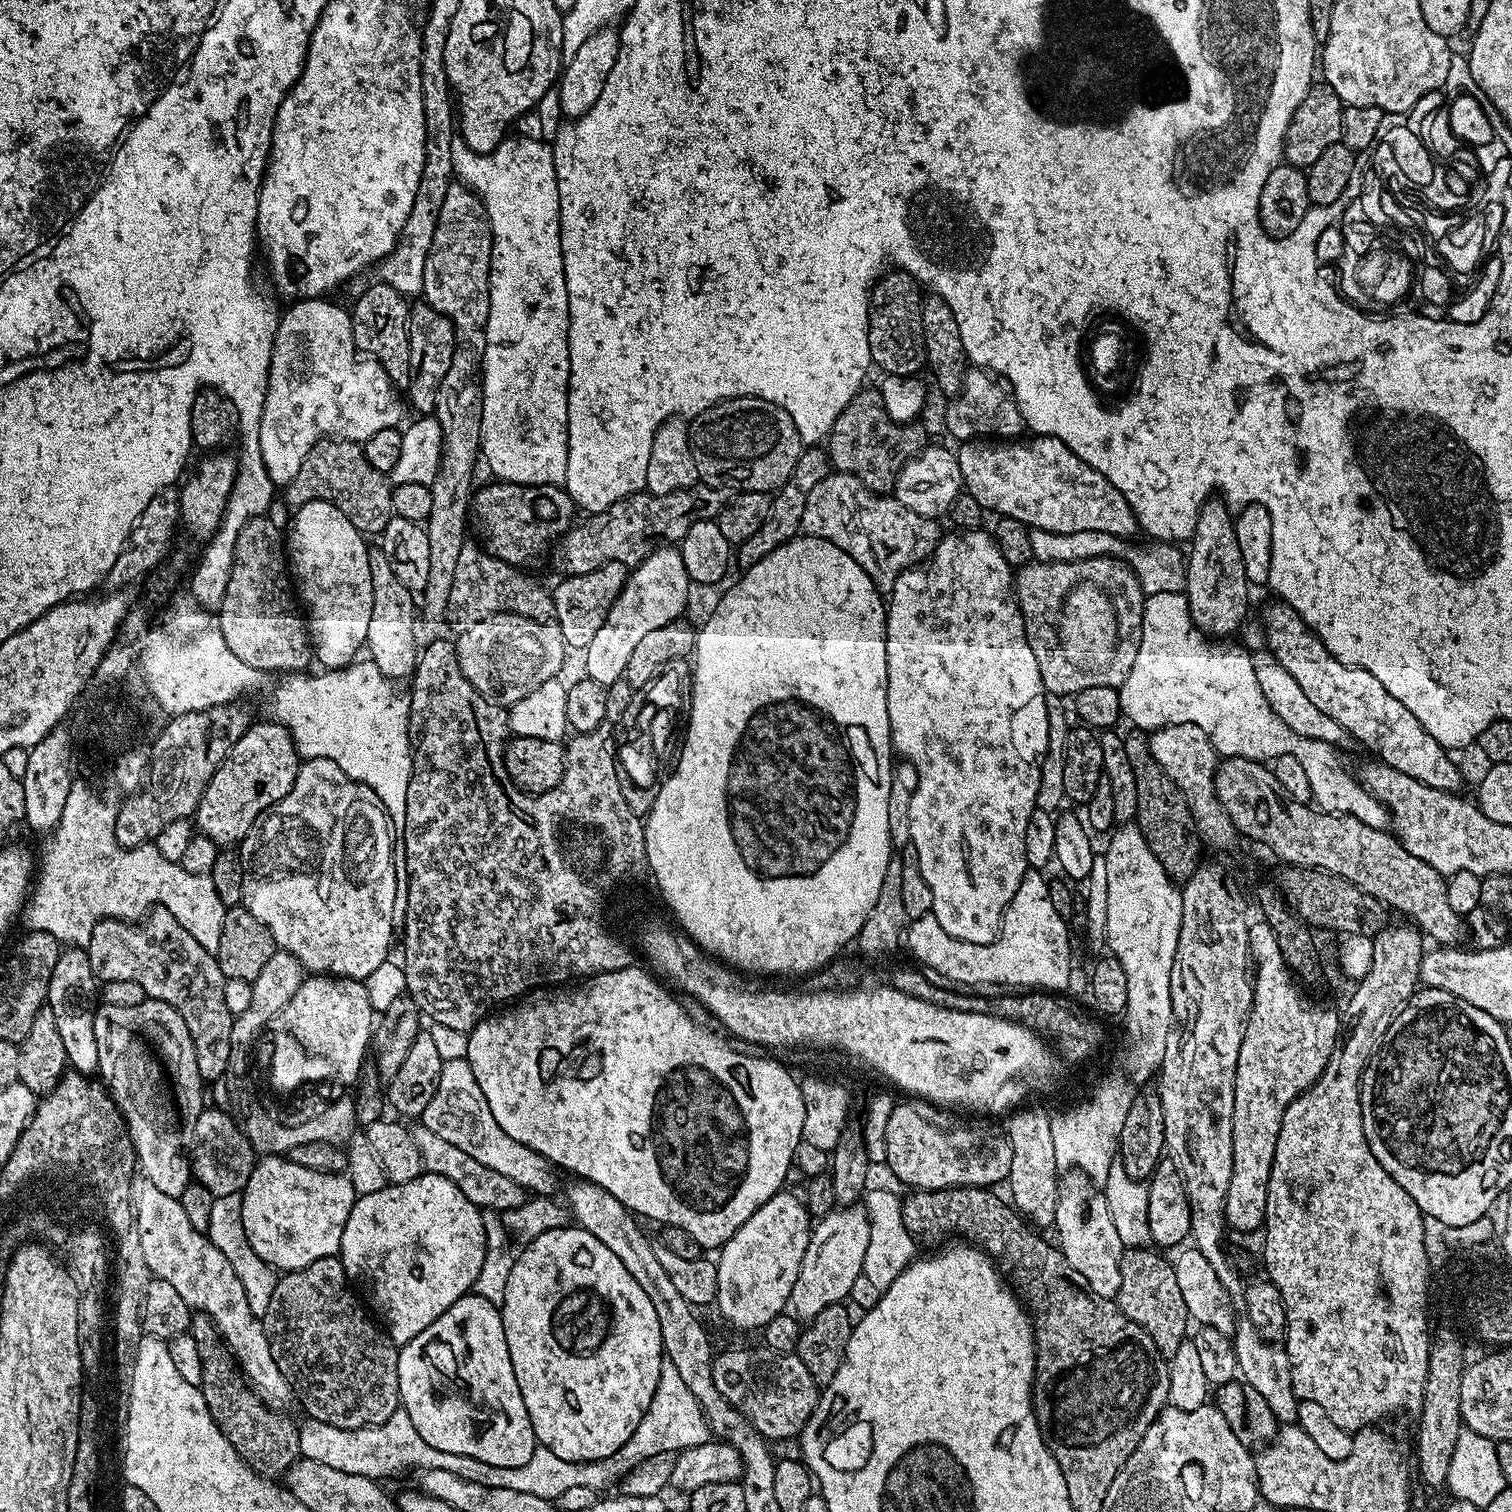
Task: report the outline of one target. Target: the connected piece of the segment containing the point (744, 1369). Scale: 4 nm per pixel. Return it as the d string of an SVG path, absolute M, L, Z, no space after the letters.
M763 1346L736 1348L733 1352L713 1355L714 1384L730 1406L737 1408L769 1442L797 1439L814 1414L821 1389L802 1366L799 1356L791 1352L775 1352Z

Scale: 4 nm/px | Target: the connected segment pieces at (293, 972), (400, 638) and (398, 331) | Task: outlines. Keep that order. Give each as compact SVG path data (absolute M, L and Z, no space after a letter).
M277 950L270 958L270 962L266 962L266 966L262 966L262 974L258 974L258 978L251 981L252 998L250 1006L246 1006L246 1010L242 1010L242 1014L235 1017L232 1022L232 1033L230 1034L232 1049L230 1050L230 1062L228 1063L228 1072L231 1077L233 1075L240 1078L245 1074L252 1043L259 1036L261 1039L262 1033L267 1029L269 1022L279 1017L280 1012L286 1006L286 1002L290 1002L290 998L294 998L298 986L305 978L306 969L298 962L298 958L294 958L283 950Z
M379 546L369 547L368 557L370 558L370 578L374 586L374 606L370 610L370 630L368 631L368 642L366 645L367 655L375 662L382 674L386 674L389 680L400 682L400 679L411 677L416 671L418 659L418 644L416 648L416 612L418 616L418 604L414 601L414 593L402 582L398 582L398 577L394 574L394 569L390 567L390 562L386 562L386 554Z
M395 283L372 284L356 300L356 305L351 305L352 333L356 347L365 356L372 356L376 363L384 367L384 373L393 382L404 382L408 379L410 370L410 331L408 332L408 304L405 293L397 290Z

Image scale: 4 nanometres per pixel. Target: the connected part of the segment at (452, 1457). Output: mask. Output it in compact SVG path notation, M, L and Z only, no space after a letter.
M665 1359L658 1374L658 1386L654 1386L654 1398L650 1398L650 1410L642 1414L642 1422L626 1438L626 1446L614 1450L610 1458L598 1458L586 1462L570 1462L558 1458L550 1450L539 1446L530 1454L530 1462L522 1466L491 1466L476 1458L460 1454L449 1454L440 1451L424 1441L422 1434L414 1427L410 1414L404 1409L397 1409L386 1423L364 1428L340 1428L329 1423L318 1422L309 1417L299 1425L299 1446L301 1455L308 1460L322 1462L323 1465L342 1470L346 1474L358 1474L379 1481L388 1476L400 1473L408 1468L424 1471L426 1469L447 1470L468 1482L488 1486L498 1490L518 1490L518 1494L534 1494L543 1500L555 1502L558 1494L564 1493L573 1486L587 1486L596 1493L603 1493L603 1488L615 1489L628 1472L640 1462L654 1454L679 1453L690 1447L702 1446L710 1440L708 1420L704 1415L698 1398L682 1382L674 1362Z

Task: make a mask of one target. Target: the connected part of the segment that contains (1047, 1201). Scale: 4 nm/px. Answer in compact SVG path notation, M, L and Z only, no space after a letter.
M1021 1106L1007 1117L1006 1135L1010 1142L1012 1157L1006 1188L1012 1191L1011 1203L1021 1216L1033 1216L1041 1229L1051 1229L1056 1223L1056 1207L1062 1176L1054 1162L1054 1138L1050 1135L1052 1117L1047 1111L1044 1113L1042 1109L1032 1107Z

